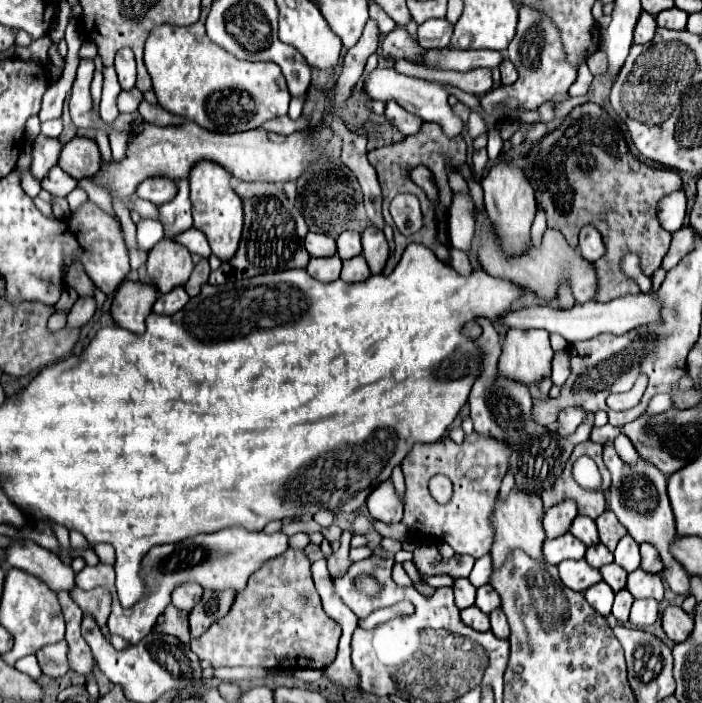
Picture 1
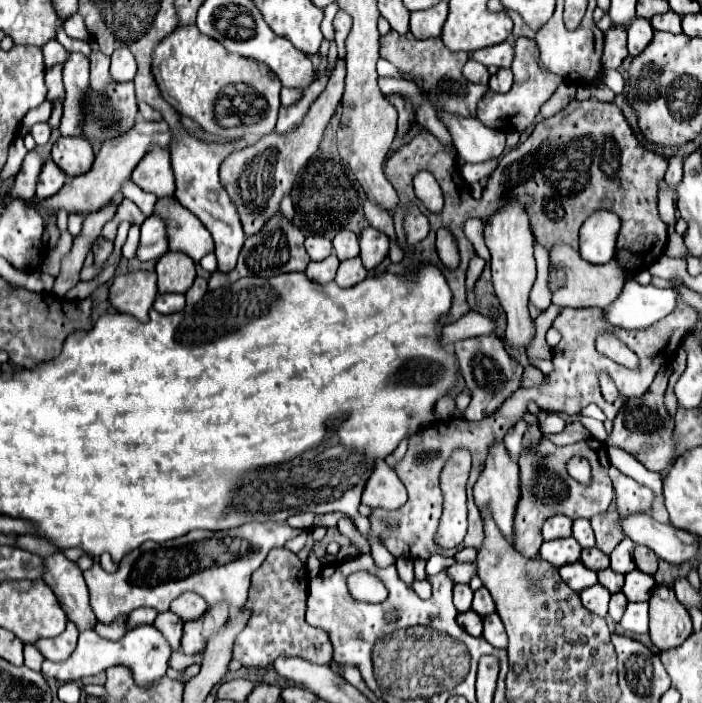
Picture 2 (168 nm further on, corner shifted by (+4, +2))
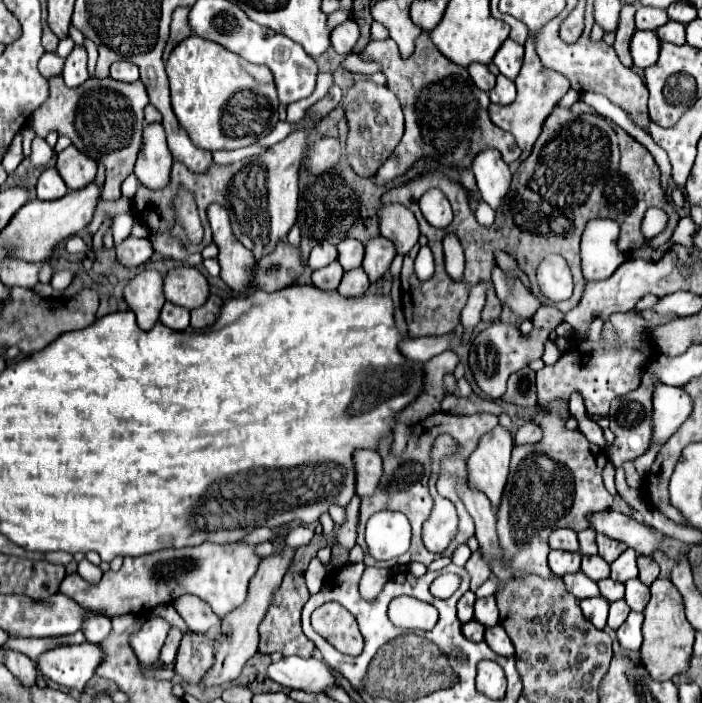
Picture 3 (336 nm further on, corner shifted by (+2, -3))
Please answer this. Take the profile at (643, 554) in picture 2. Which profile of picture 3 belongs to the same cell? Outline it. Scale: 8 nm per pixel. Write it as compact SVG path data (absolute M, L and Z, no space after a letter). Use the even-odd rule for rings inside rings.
M637 556L637 566L639 566L639 580L651 586L653 580L659 576L659 564L651 556Z

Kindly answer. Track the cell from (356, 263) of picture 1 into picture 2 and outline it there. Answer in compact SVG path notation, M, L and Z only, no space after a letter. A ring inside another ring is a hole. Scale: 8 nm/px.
M355 257L355 259L343 261L343 263L339 265L339 271L337 271L335 283L339 283L341 287L353 287L353 285L361 283L365 277L367 277L367 269L363 267L361 259Z

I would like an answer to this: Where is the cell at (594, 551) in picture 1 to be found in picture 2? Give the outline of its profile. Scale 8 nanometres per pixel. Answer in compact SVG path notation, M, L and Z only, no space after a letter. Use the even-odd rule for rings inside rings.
M593 547L593 549L583 549L583 553L581 553L581 563L583 563L587 569L601 571L601 569L607 569L607 567L609 567L609 557L607 557L605 553L601 553L597 547Z

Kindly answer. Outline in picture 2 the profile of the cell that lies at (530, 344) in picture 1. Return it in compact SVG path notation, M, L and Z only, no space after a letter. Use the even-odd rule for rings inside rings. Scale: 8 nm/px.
M511 203L505 205L501 211L497 211L493 219L487 221L485 243L491 251L495 295L507 315L507 343L509 347L527 347L535 333L533 319L529 317L527 311L529 291L535 281L535 259L533 259L533 233L525 207L521 207L519 203Z

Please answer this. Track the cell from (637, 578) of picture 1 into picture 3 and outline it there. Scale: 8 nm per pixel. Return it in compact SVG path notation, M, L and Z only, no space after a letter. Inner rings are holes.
M633 578L625 582L625 588L625 602L629 604L629 608L635 612L643 612L649 602L649 586L645 586L639 578Z

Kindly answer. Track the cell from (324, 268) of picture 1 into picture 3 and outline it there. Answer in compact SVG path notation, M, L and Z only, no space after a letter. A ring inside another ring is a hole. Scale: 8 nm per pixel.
M335 260L329 266L315 270L311 274L311 282L313 282L313 286L317 286L321 290L335 290L339 286L339 282L341 282L341 276L343 276L343 268Z

